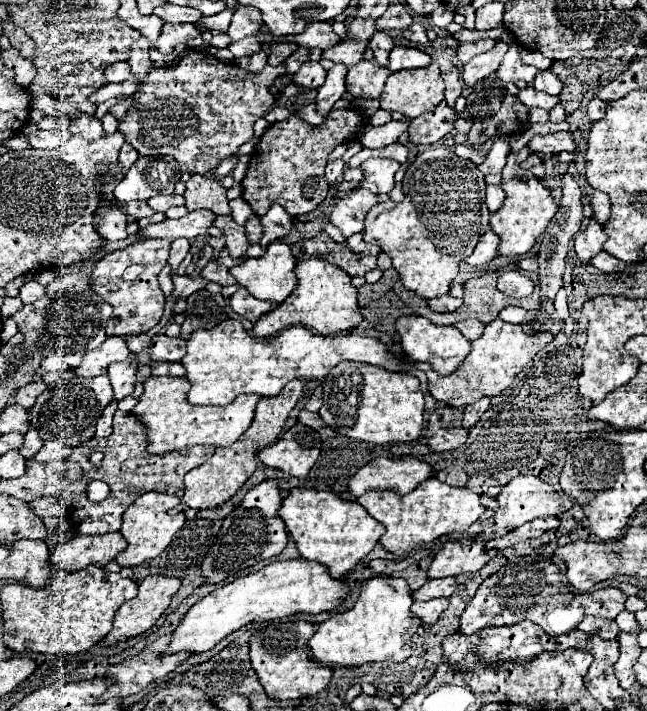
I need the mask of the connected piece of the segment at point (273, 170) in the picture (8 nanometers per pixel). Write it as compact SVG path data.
M357 108L331 110L327 120L321 126L311 126L299 116L289 116L281 122L275 122L259 138L257 150L251 156L247 176L243 178L243 198L253 208L257 216L263 216L271 204L281 204L287 214L299 216L315 210L329 192L325 182L327 154L341 142L359 140L359 134L365 128L365 116Z

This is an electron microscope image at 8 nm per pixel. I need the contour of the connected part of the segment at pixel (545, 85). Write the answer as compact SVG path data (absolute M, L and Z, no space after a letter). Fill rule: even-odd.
M545 70L545 72L539 72L539 74L535 76L533 88L539 90L539 92L545 92L545 94L549 94L549 96L559 96L563 84L561 84L561 80L559 80L553 72Z

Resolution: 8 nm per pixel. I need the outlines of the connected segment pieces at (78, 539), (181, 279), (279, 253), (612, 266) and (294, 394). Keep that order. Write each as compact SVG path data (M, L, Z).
M107 532L97 536L75 536L67 542L59 544L51 553L49 561L53 566L75 572L89 564L107 566L115 556L125 550L127 540L121 532Z
M175 272L171 276L171 280L173 280L173 298L175 300L179 300L179 298L189 298L195 290L199 290L199 288L203 288L205 284L207 284L207 280L203 280L203 278L195 278L195 280L191 280L191 278L187 278L187 276L181 276L181 274L177 274Z
M275 240L269 244L269 248L265 250L263 256L259 258L249 258L239 266L233 266L229 272L237 278L237 282L241 286L245 286L255 298L261 300L271 300L275 304L281 304L295 288L297 288L297 276L295 276L295 264L297 260L293 258L289 246L281 240Z
M603 250L591 260L591 264L593 264L595 268L599 268L601 272L621 272L623 268L627 266L627 262L615 258L615 256L611 256L611 254L603 252Z
M297 380L297 382L289 382L289 386L285 386L279 396L261 398L257 402L255 418L253 418L251 426L247 428L247 432L241 434L241 438L237 442L233 442L231 446L217 448L215 454L205 464L201 464L199 468L193 468L191 472L185 474L183 504L187 504L189 508L201 510L201 508L215 508L215 506L227 502L243 486L243 482L255 472L257 452L261 448L273 444L279 438L279 434L285 426L285 420L289 418L289 412L295 408L301 392L303 392L303 380Z

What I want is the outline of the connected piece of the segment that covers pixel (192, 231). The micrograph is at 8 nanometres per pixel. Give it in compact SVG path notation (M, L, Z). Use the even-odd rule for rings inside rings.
M195 210L177 220L163 220L161 224L151 224L141 230L145 238L165 238L173 242L175 238L197 238L205 236L213 226L215 216L209 210Z

